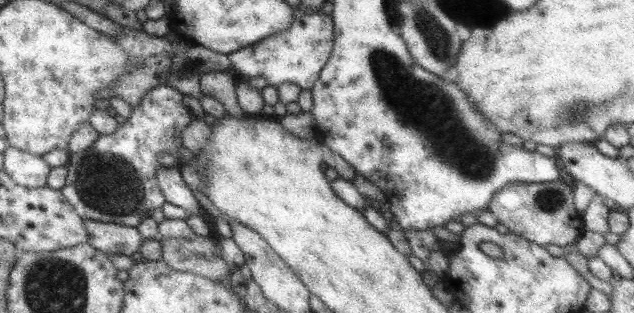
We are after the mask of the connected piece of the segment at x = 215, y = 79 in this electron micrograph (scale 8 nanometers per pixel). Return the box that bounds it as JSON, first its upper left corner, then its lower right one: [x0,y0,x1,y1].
[199,71,244,118]

